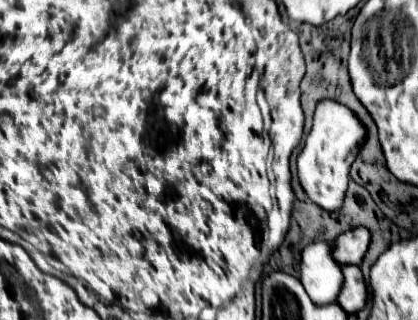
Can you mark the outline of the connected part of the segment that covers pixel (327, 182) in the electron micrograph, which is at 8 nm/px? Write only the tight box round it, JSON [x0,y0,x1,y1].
[297,101,365,211]

